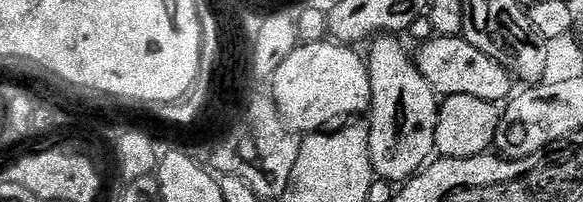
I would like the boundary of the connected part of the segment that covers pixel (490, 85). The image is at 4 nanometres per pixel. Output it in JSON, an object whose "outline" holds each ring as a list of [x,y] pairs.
{"outline":[[[431,36],[431,39],[414,55],[415,65],[421,76],[435,89],[436,95],[443,98],[453,96],[477,96],[477,100],[503,104],[512,97],[513,77],[505,67],[490,59],[489,56],[469,44],[462,36],[458,38],[441,38]]]}

